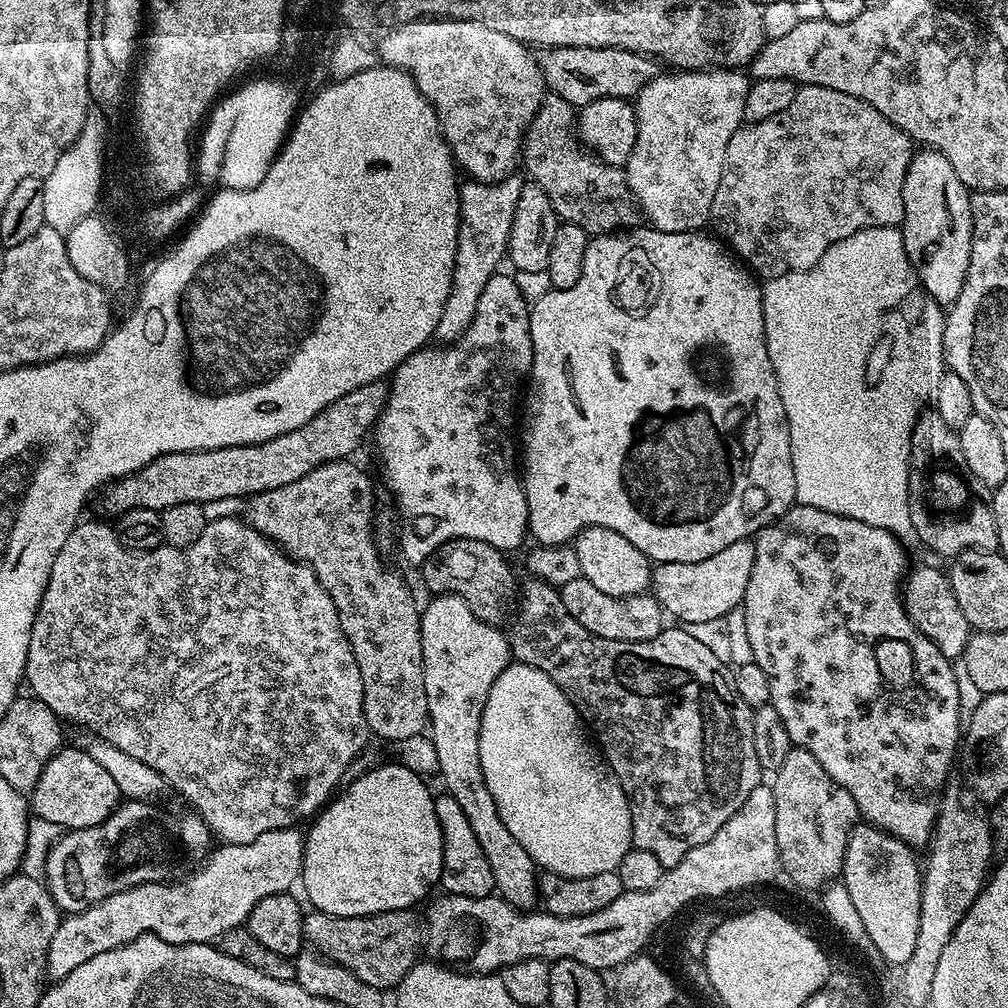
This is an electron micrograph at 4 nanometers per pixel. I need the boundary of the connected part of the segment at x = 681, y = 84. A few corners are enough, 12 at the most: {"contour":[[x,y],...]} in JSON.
{"contour":[[740,70],[656,75],[626,175],[657,232],[712,215]]}

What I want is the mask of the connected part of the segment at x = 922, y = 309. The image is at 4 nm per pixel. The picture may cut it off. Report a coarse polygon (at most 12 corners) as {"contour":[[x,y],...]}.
{"contour":[[899,227],[763,281],[796,504],[913,539],[945,309]]}

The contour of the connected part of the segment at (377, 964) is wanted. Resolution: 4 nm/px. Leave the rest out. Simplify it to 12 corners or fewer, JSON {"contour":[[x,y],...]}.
{"contour":[[376,916],[303,917],[321,956],[395,989],[418,963],[422,920]]}

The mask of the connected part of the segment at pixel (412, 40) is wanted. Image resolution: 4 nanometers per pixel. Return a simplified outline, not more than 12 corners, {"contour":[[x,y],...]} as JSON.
{"contour":[[412,20],[378,44],[412,75],[452,158],[517,171],[546,95],[519,40]]}

